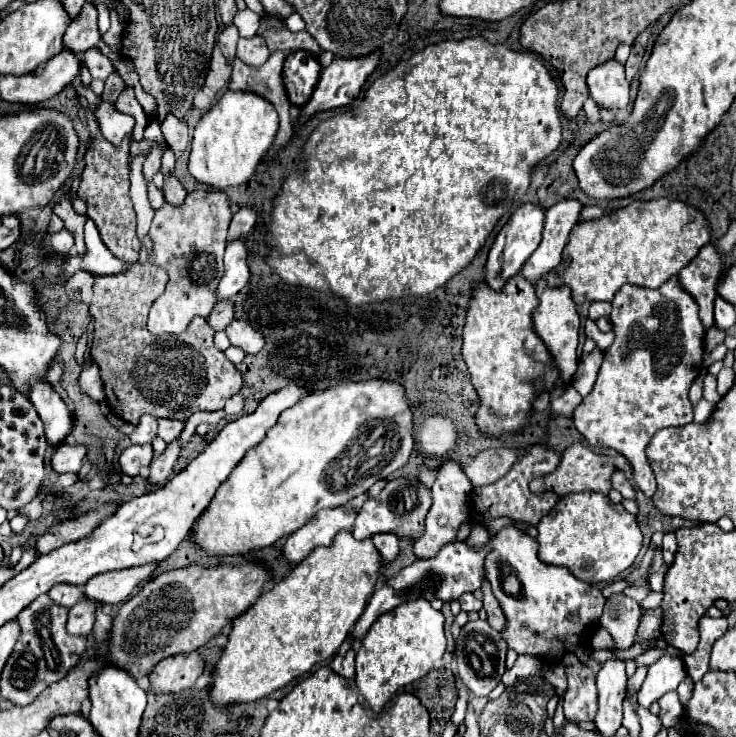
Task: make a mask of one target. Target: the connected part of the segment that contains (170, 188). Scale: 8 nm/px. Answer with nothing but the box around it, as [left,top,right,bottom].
[164,174,186,206]

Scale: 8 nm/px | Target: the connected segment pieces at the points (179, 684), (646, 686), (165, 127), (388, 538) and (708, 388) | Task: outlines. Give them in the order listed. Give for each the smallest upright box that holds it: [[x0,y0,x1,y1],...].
[[148,650,206,694],[638,654,684,709],[162,114,188,156],[372,532,400,562],[704,374,720,404]]

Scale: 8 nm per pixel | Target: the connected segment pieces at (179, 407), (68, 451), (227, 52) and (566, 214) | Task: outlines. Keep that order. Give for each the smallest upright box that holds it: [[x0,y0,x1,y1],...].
[[90,236,242,426],[52,444,86,474],[216,24,240,60],[520,200,582,286]]

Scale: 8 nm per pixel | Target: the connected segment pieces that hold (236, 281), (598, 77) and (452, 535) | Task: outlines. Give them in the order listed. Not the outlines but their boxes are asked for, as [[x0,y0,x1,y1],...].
[[218,238,250,298],[586,58,630,110],[414,462,472,558]]

